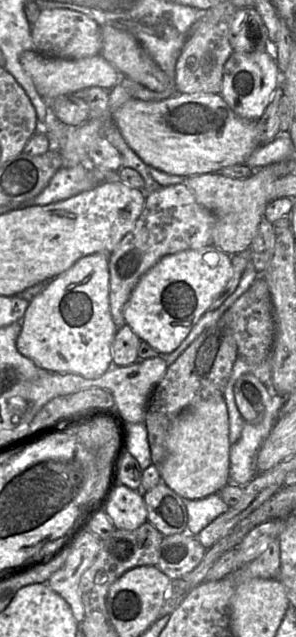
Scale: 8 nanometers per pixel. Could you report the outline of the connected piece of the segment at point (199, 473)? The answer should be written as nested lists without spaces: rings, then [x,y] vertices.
[[[224,396],[197,402],[171,422],[166,437],[166,457],[160,466],[161,481],[184,499],[202,499],[218,494],[230,481],[229,418]]]

